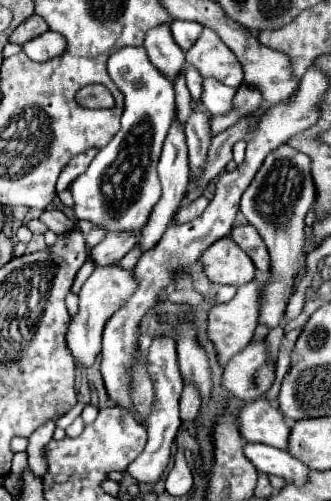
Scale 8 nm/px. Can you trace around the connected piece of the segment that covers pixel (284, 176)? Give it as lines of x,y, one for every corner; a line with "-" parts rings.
281,144
275,148
261,164
259,172
255,174
251,186
245,190
241,198
241,212
249,220
251,226
257,228
263,242
269,248
271,254
271,276
273,282
265,288
265,296
261,300
259,308
259,322
267,324
269,328
275,328
283,314
285,306
291,294
291,288
305,268
305,214
311,210
315,202
315,186
311,180
311,168
309,158
291,148
289,144

